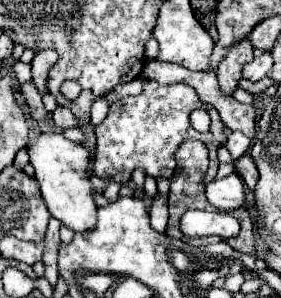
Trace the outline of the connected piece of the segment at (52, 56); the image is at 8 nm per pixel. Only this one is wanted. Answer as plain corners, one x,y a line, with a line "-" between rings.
54,50
36,52
36,56
32,60
32,76
34,76
34,84
40,94
48,92
46,82
48,82
48,72
54,66
54,62
58,62
58,54

